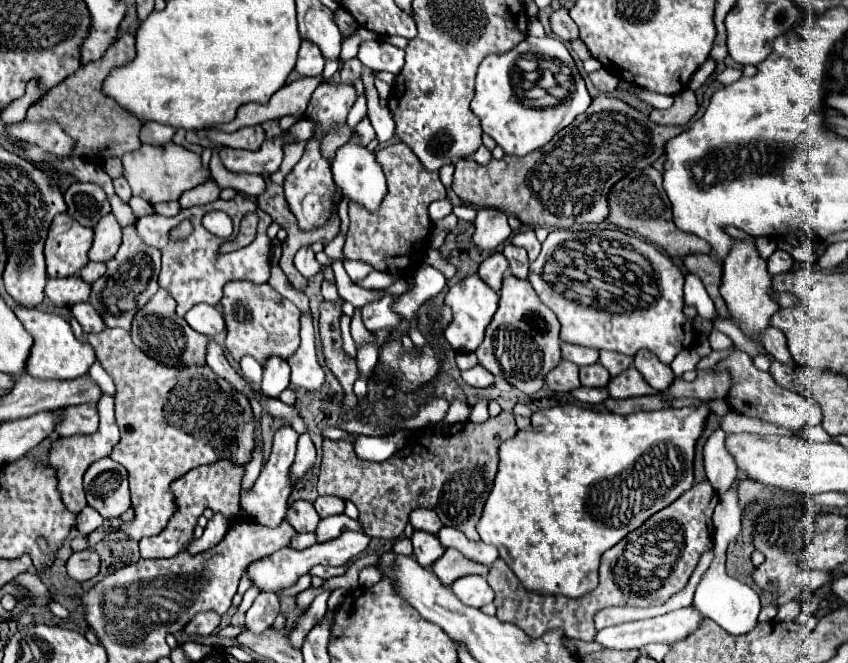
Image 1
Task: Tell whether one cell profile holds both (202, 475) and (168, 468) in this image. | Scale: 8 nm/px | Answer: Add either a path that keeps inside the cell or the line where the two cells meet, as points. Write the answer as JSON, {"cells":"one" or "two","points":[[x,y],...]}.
{"cells":"two","points":[[175,510],[175,497],[170,491],[170,485],[177,478],[184,476],[189,470],[197,466],[209,465],[221,458],[232,458],[240,464]]}

